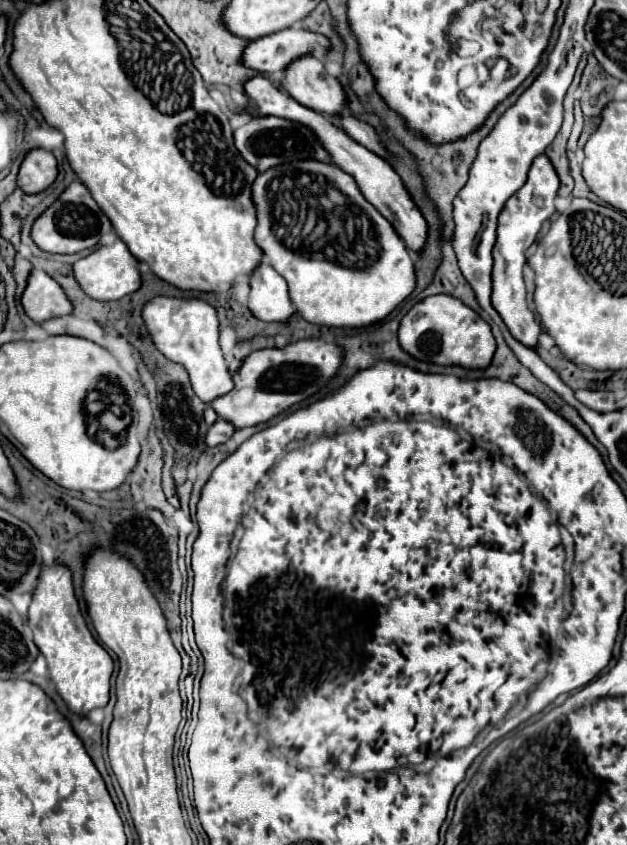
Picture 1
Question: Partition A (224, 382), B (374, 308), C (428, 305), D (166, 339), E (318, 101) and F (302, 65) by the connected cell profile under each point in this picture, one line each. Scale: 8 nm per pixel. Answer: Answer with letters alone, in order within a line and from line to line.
A D
B
C
E F

